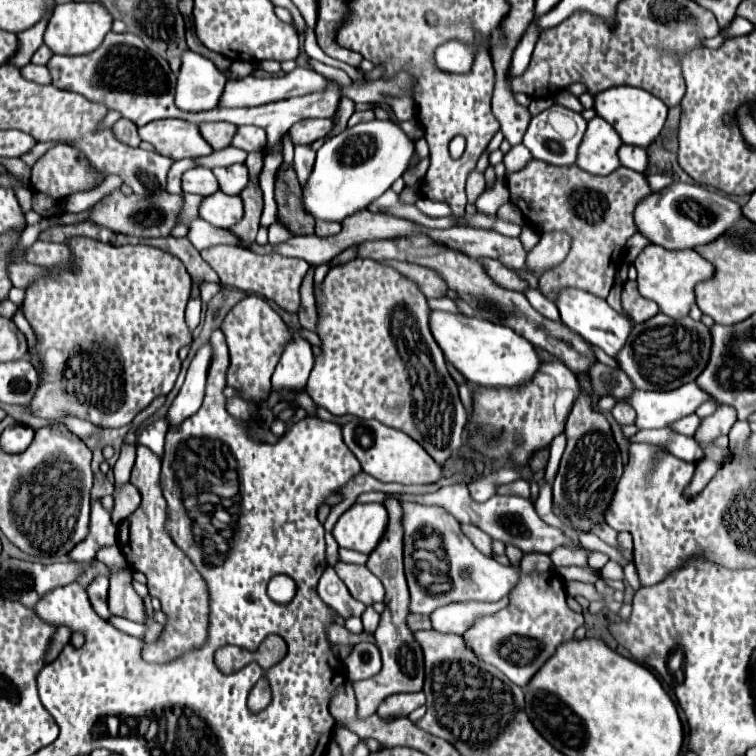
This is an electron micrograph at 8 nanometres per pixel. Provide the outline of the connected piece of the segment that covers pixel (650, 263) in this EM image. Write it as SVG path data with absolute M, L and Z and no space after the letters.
M648 245L634 261L634 267L638 271L638 291L642 297L654 301L660 307L660 313L668 317L688 317L690 307L696 303L694 287L702 283L704 279L712 279L716 273L716 267L700 257L694 249L688 251L670 251L660 245Z

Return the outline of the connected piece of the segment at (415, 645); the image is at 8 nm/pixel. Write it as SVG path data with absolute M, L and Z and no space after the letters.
M388 495L384 501L384 507L388 509L390 515L390 523L388 523L388 531L384 533L380 545L368 556L366 567L384 583L386 587L386 609L382 613L380 625L374 633L376 637L376 645L382 653L382 669L378 675L374 675L372 679L364 679L354 683L354 691L358 697L358 713L362 717L368 717L372 713L376 713L378 705L396 693L414 693L420 691L424 685L424 653L420 649L420 643L414 637L414 631L408 629L408 601L410 601L410 593L408 593L408 585L406 585L406 577L404 577L404 565L402 565L402 511L400 511L400 503L396 501L396 497Z

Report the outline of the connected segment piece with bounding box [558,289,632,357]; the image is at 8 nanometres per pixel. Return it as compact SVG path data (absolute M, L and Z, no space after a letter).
M564 289L560 295L558 295L558 311L560 311L560 317L562 321L572 329L576 331L578 335L582 335L588 343L594 343L598 345L600 349L604 349L610 357L616 357L616 353L622 349L630 329L632 329L632 323L628 317L624 317L622 313L614 311L606 299L600 299L592 293L584 293L580 289Z

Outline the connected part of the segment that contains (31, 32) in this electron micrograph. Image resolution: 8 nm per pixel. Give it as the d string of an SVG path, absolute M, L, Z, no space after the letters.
M46 19L38 21L34 27L18 33L18 41L20 41L20 51L16 53L16 57L12 57L10 63L18 65L18 67L24 67L26 63L30 63L34 51L44 43L42 35L44 35L44 29L46 29Z

